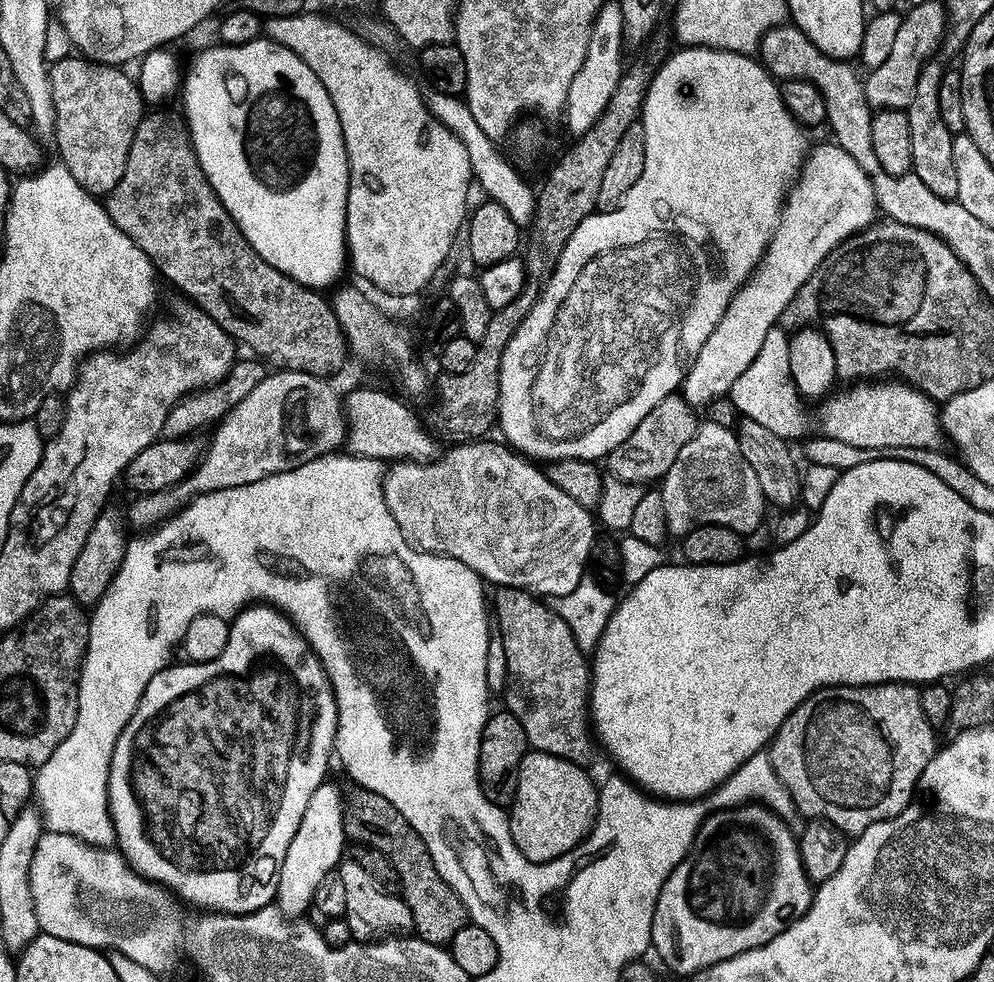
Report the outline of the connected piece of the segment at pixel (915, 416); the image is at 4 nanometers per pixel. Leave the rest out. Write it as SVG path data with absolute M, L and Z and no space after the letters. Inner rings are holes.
M888 378L883 382L856 382L849 388L852 388L849 392L837 391L821 403L825 403L820 408L824 415L823 435L870 450L906 446L936 448L939 445L942 416L937 401L927 392L896 378Z

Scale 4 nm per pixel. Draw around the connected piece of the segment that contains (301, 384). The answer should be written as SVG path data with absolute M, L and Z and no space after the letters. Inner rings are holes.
M273 371L228 411L227 416L215 425L212 441L206 444L199 464L192 469L187 480L169 488L167 492L149 492L141 495L128 508L126 520L136 530L146 530L157 522L173 515L185 502L206 492L217 492L234 486L246 486L267 476L286 472L293 467L294 459L288 453L288 404L312 404L312 440L324 443L323 451L335 453L345 443L346 421L341 393L336 393L322 376L305 372Z

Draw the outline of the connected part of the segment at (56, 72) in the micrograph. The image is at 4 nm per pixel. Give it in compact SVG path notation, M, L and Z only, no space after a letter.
M73 54L62 58L62 62L51 65L48 80L52 83L56 130L54 141L60 151L59 159L74 174L78 186L82 186L91 196L107 197L118 186L122 170L126 170L126 158L130 154L130 144L140 125L140 119L146 115L146 103L140 94L137 81L124 73L125 69L111 64L97 64L87 58Z

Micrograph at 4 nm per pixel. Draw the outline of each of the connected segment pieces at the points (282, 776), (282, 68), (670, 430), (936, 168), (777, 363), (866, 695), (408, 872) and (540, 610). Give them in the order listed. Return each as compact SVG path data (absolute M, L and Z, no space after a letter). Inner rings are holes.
M248 606L237 612L228 630L224 652L218 658L207 660L204 664L183 663L165 666L149 676L148 685L140 693L134 714L116 739L108 767L108 812L112 815L114 840L117 845L120 843L119 851L129 864L140 870L152 868L151 879L167 886L175 895L177 892L182 899L192 904L205 904L208 907L205 909L220 914L257 912L273 903L280 882L280 867L302 822L306 802L310 802L310 794L314 794L314 790L325 783L330 744L324 741L324 728L320 724L335 725L336 698L332 695L328 675L324 673L324 666L315 652L310 650L296 625L272 606Z
M257 38L245 44L217 43L215 47L216 48L208 48L205 52L198 53L197 56L193 58L192 65L186 68L182 76L182 95L184 94L182 115L188 122L188 134L192 138L192 148L198 154L198 162L202 166L202 170L206 174L210 186L214 186L218 198L224 203L226 210L234 218L234 222L240 228L240 233L244 235L246 242L250 242L250 246L254 246L256 253L258 253L266 263L277 268L282 274L289 276L291 280L296 280L299 284L303 284L306 288L325 290L324 288L329 287L328 289L331 289L333 285L337 283L335 280L343 274L344 268L346 272L346 261L348 260L348 239L344 233L346 230L346 202L348 201L348 155L346 154L344 139L342 138L342 126L338 122L338 114L334 110L334 102L330 102L330 94L326 94L326 86L322 86L322 82L318 82L318 74L314 74L314 70L310 70L310 66L306 66L306 62L302 62L302 58L298 58L298 54L294 54L286 46L277 44L274 40Z
M672 393L662 399L625 438L606 457L606 465L611 475L625 484L647 485L647 480L659 481L670 470L674 458L678 458L678 450L694 438L698 427L697 413L685 402L683 395Z
M932 58L924 65L920 75L918 75L917 86L914 91L914 98L906 109L910 118L910 147L914 150L914 162L912 171L938 198L947 200L956 199L958 194L958 170L954 170L954 146L952 141L954 134L942 122L942 110L938 106L938 90L942 86L945 65L939 64L939 59Z
M777 326L768 331L762 342L762 350L758 350L758 358L754 358L754 362L742 370L738 382L734 382L730 401L740 411L741 417L753 419L778 436L788 432L796 438L800 436L800 427L804 424L804 412L800 409L802 397L790 374L789 339L789 333L783 327Z
M885 682L882 684L869 684L867 686L829 686L821 691L813 692L808 699L803 700L784 719L783 724L780 725L774 739L771 741L770 749L772 748L772 752L770 751L770 759L772 771L780 779L781 785L785 789L788 787L790 795L796 796L799 794L800 788L804 788L804 800L820 815L817 817L823 818L833 828L839 828L845 834L859 834L872 824L877 824L880 820L891 820L902 809L908 807L913 799L914 789L917 787L920 776L924 773L924 768L932 760L938 748L938 743L936 744L937 733L929 726L923 714L924 711L920 705L920 692L907 682Z
M373 795L371 799L372 808L362 809L360 816L345 815L344 830L347 839L377 848L396 867L396 872L404 883L403 899L408 901L408 906L412 909L412 923L415 931L420 931L417 932L419 939L439 945L451 941L453 934L466 924L463 902L438 874L423 838L410 827L406 818L402 818L402 814L390 802L386 802L386 798Z
M497 587L495 592L496 594L494 596L494 606L496 608L496 616L498 618L498 621L496 621L496 626L500 630L505 654L509 659L508 671L511 675L516 674L520 678L518 684L524 691L534 695L528 698L524 696L518 696L516 694L510 695L508 698L508 704L506 704L507 709L510 711L510 713L512 713L513 716L519 717L520 725L523 726L524 737L527 740L527 743L535 751L548 752L552 755L563 756L565 758L576 758L576 755L582 754L587 750L588 732L590 736L589 727L587 730L585 720L580 717L583 712L586 712L588 693L590 690L590 668L587 668L586 666L586 662L584 660L585 655L575 640L574 634L571 628L569 628L569 624L567 624L566 621L564 621L564 619L559 615L548 609L547 605L541 599L534 597L533 593L527 592L523 588L516 587Z

